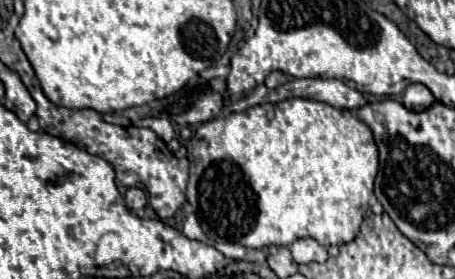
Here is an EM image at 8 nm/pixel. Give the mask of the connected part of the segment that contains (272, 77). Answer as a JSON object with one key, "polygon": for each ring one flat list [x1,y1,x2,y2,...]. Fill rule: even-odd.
{"polygon":[[273,71,266,77,264,83,269,89,276,89,287,81,288,77,285,74,280,71]]}

